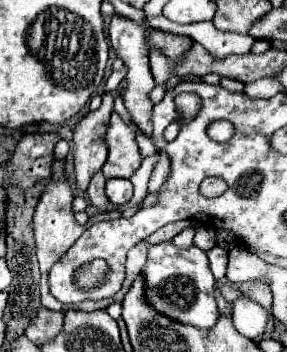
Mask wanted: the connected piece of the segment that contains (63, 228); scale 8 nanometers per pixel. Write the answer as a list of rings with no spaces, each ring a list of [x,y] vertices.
[[[54,163],[54,175],[52,181],[46,185],[46,191],[40,197],[40,203],[36,207],[34,213],[34,235],[36,235],[36,255],[38,255],[38,263],[40,263],[40,273],[42,273],[42,281],[40,281],[40,293],[42,293],[42,305],[46,309],[54,309],[54,311],[64,311],[64,307],[60,305],[58,299],[54,299],[54,295],[48,289],[48,271],[54,265],[54,261],[58,261],[72,245],[74,241],[94,223],[104,221],[104,219],[114,219],[120,217],[120,213],[114,209],[110,213],[98,213],[94,217],[88,219],[86,225],[78,225],[74,221],[74,213],[72,213],[72,189],[64,179],[64,165],[62,163]]]

